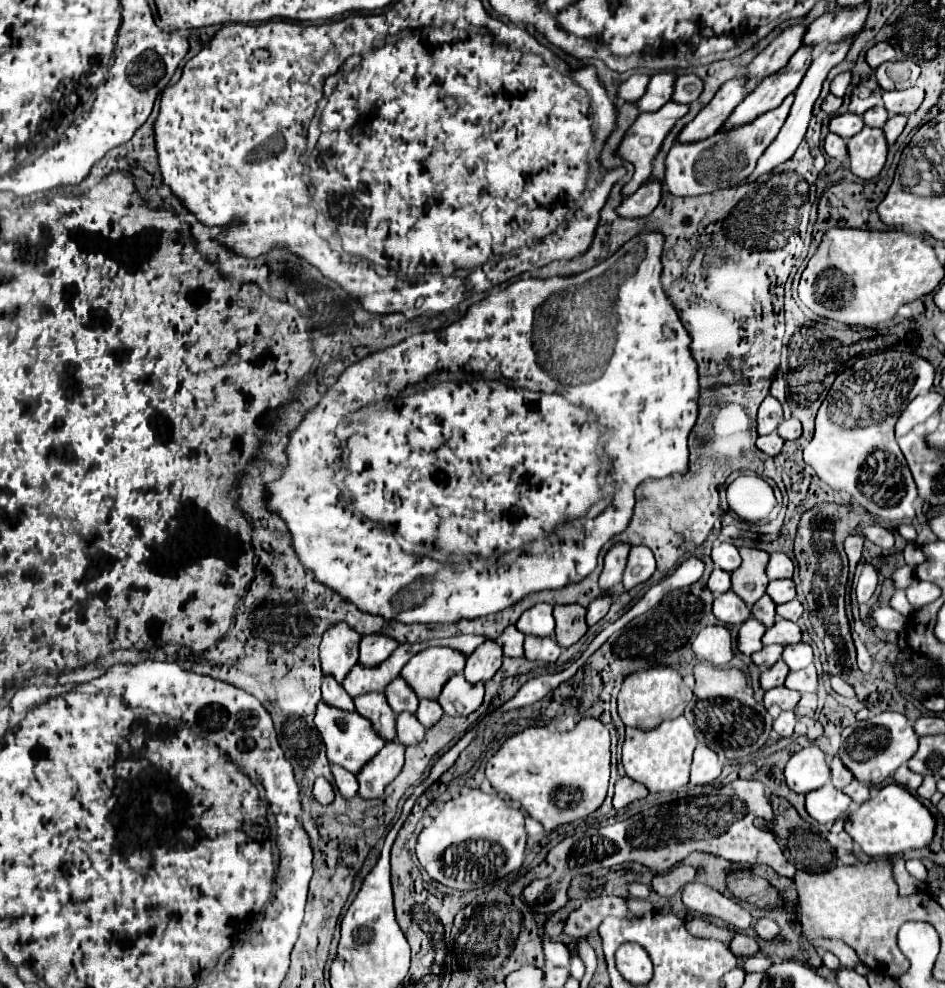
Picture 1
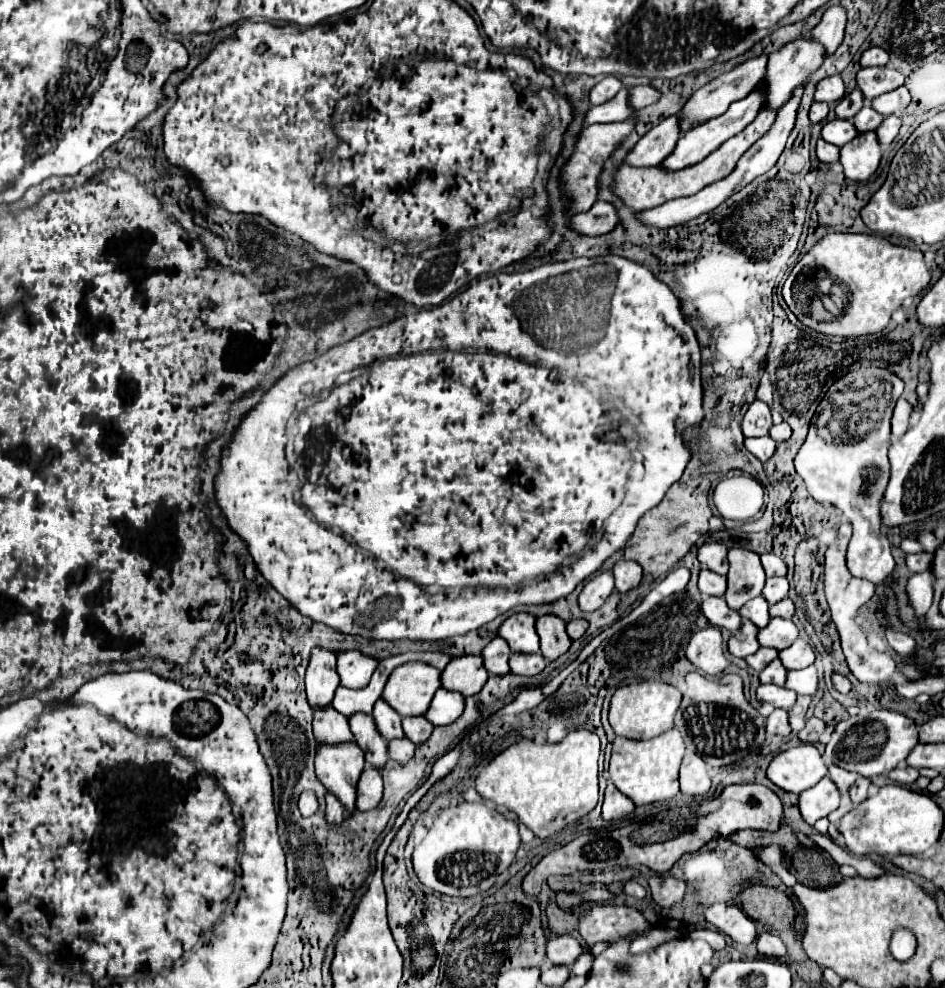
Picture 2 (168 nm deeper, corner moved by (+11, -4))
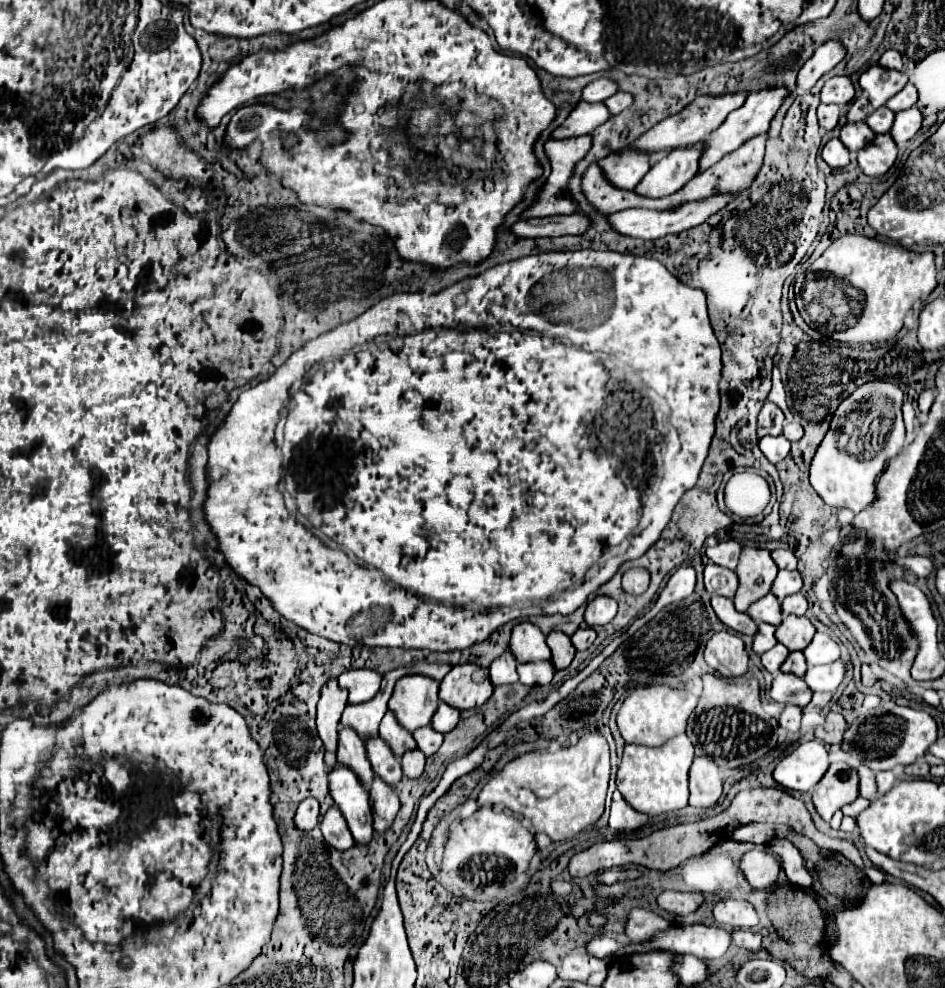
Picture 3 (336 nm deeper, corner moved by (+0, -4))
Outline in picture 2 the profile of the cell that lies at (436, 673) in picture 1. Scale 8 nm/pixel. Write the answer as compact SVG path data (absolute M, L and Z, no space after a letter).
M411 661L399 665L389 677L383 689L383 701L387 701L401 717L425 715L435 691L441 687L441 673L427 665Z

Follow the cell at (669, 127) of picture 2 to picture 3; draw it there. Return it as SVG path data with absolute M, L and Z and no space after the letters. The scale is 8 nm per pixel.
M624 149L620 153L608 155L606 159L598 161L600 167L604 167L604 175L622 189L634 189L644 175L650 171L650 155L640 149Z

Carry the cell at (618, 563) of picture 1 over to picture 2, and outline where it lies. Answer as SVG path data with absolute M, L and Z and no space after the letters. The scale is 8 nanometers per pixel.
M599 573L595 575L591 581L585 583L581 595L579 595L579 607L583 613L591 613L591 611L597 611L605 601L607 597L611 595L613 591L613 575L611 573Z

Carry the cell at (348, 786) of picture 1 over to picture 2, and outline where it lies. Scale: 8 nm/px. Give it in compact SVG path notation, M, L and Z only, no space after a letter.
M327 793L327 809L325 809L325 819L327 823L339 827L343 823L343 805L335 799L335 795Z

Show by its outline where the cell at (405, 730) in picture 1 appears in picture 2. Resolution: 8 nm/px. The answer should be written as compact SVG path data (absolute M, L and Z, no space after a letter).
M407 737L389 741L389 757L391 757L391 759L395 759L397 763L405 765L405 763L411 759L411 755L413 755L413 753L415 753L415 745L413 745Z

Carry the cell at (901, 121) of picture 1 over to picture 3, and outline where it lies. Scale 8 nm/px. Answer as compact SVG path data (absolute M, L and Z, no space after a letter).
M916 107L896 113L894 125L892 125L892 129L890 129L890 135L892 135L892 139L896 141L896 145L900 147L900 145L904 145L906 141L910 141L910 139L918 133L920 123L922 123L922 113L920 113Z

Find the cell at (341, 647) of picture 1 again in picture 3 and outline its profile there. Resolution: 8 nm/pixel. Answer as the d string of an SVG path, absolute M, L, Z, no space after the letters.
M330 679L322 687L322 695L318 701L318 735L326 745L326 765L332 767L336 763L336 743L338 743L338 725L340 725L340 715L346 707L348 701L348 691L338 685L338 679Z

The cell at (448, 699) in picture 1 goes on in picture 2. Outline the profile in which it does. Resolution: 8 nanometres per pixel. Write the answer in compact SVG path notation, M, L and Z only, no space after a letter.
M437 689L431 707L427 709L425 717L433 725L449 725L463 713L463 695L457 695L455 691Z

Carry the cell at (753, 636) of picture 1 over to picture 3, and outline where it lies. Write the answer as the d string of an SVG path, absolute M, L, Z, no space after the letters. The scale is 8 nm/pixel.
M760 623L760 625L758 625L758 631L756 631L754 643L752 643L752 651L754 651L756 655L762 655L764 651L772 649L772 647L778 643L776 637L774 637L774 631L776 631L774 625L768 625L768 623Z

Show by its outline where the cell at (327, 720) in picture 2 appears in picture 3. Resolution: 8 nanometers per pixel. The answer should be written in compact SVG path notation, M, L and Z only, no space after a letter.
M344 727L338 733L338 749L336 749L336 759L338 763L348 765L352 771L358 773L360 781L364 787L368 787L374 779L374 771L370 767L370 761L366 757L366 747L364 741L358 737L358 733L352 727Z

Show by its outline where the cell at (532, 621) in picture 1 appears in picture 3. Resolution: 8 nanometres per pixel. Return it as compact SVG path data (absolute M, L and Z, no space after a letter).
M522 621L514 627L510 649L516 655L518 663L550 659L550 649L544 641L544 633L530 621Z

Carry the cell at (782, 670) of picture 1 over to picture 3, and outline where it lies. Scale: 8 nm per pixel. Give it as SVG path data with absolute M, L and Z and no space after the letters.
M800 651L790 653L788 659L782 663L780 671L782 673L794 673L798 677L804 677L804 673L806 673L806 659L804 659L804 655Z

